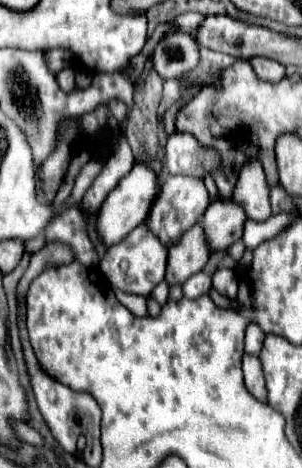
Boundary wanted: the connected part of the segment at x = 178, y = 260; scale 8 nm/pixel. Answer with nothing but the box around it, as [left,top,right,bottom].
[165,224,211,286]

